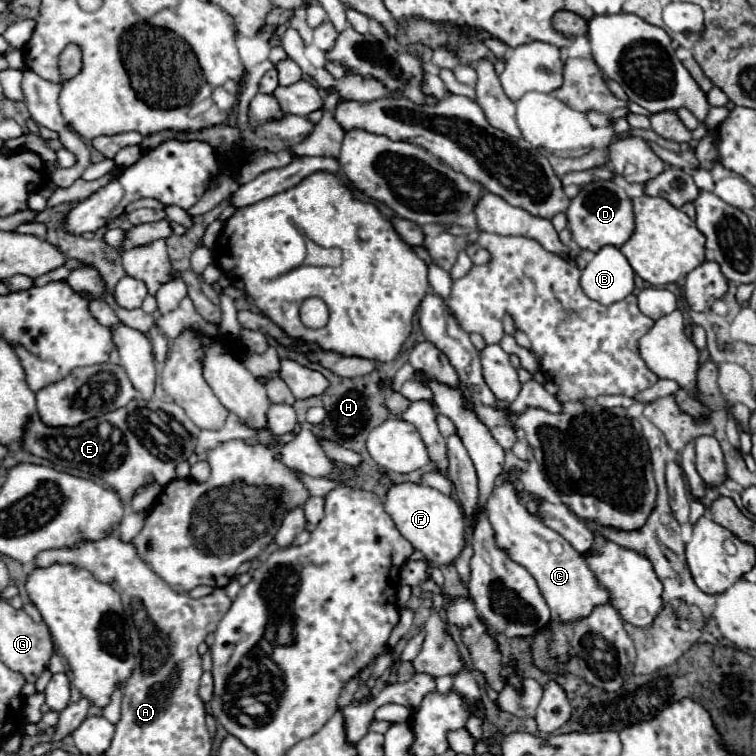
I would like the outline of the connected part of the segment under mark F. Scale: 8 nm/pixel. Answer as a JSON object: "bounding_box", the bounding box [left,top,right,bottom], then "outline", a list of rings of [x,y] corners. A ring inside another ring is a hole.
{"bounding_box":[384,484,466,566],"outline":[[[394,484],[386,492],[384,510],[396,522],[400,534],[436,566],[454,564],[466,546],[466,522],[460,506],[446,494],[424,484]]]}

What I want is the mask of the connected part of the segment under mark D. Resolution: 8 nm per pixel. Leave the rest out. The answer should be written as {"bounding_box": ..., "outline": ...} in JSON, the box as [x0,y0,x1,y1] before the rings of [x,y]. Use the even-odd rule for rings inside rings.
{"bounding_box":[566,180,634,252],"outline":[[[612,180],[590,182],[582,186],[578,196],[570,202],[566,216],[568,216],[568,226],[570,226],[574,242],[580,248],[592,250],[592,252],[598,252],[606,244],[620,248],[632,236],[632,230],[634,230],[632,200],[624,192],[624,188],[620,188]]]}

